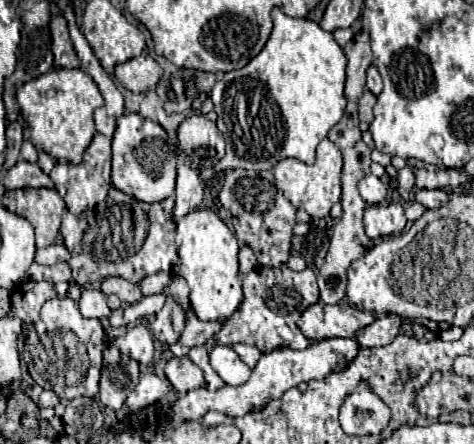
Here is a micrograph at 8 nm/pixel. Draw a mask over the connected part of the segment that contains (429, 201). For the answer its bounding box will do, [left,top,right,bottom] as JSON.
[416,190,448,208]

